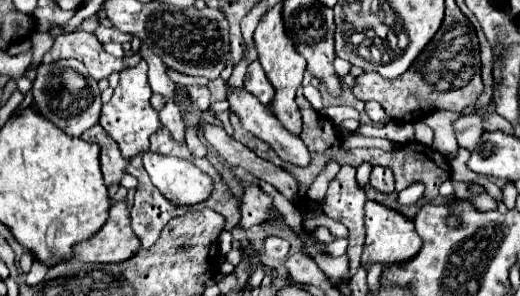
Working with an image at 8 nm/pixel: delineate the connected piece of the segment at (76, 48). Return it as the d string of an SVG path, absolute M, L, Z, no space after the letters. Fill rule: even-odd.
M72 32L72 34L58 36L58 40L54 42L48 56L42 58L42 64L52 64L62 58L80 60L88 68L90 76L96 80L108 78L112 72L120 72L124 68L136 66L142 60L142 56L138 56L138 54L134 54L130 58L120 58L120 60L106 54L102 50L102 44L96 38L92 38L92 34L88 34L88 32Z

